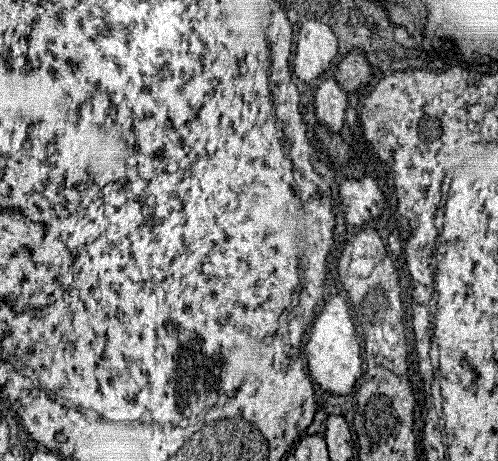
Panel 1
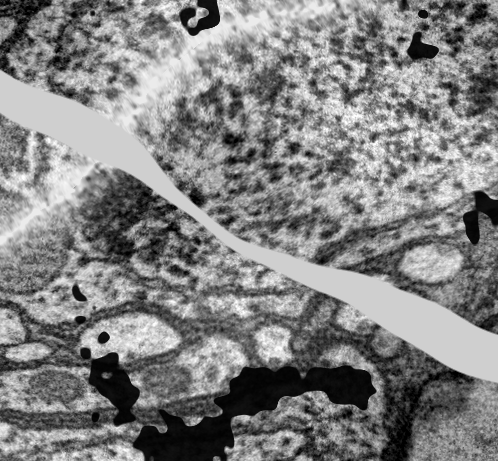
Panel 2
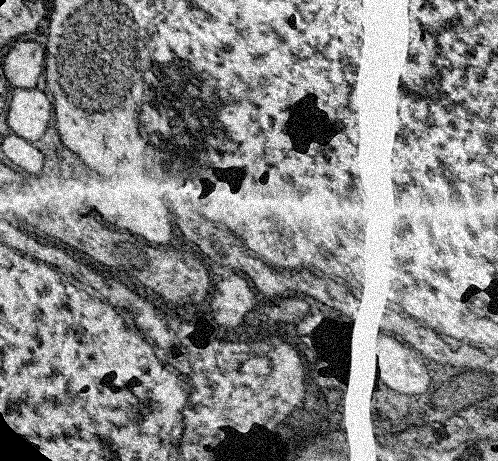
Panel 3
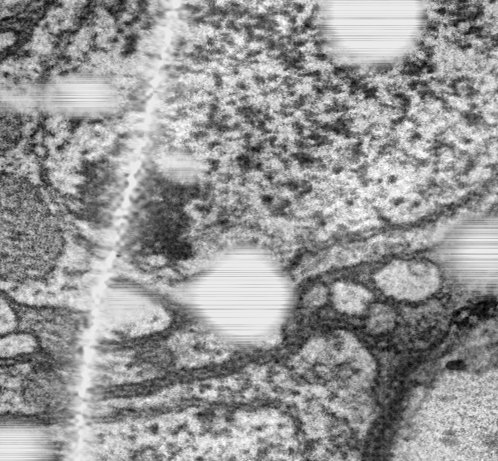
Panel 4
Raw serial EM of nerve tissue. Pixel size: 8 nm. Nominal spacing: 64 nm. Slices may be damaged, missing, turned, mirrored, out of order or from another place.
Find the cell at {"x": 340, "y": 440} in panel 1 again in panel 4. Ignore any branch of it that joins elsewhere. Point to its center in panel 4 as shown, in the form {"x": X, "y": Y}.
{"x": 13, "y": 345}

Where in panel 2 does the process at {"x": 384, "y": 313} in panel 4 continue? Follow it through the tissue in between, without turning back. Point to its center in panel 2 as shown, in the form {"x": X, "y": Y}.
{"x": 385, "y": 343}

